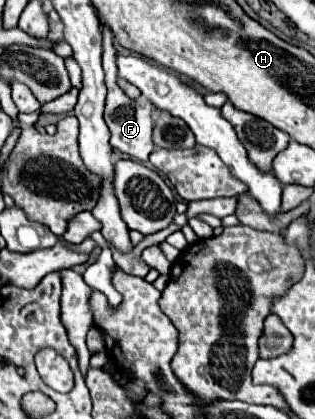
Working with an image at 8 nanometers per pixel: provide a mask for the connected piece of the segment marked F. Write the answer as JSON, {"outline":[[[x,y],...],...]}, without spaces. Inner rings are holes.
{"outline":[[[104,27],[104,55],[102,55],[102,69],[104,69],[104,83],[108,87],[106,95],[106,107],[104,107],[104,121],[110,129],[110,145],[118,149],[120,153],[130,155],[138,161],[148,161],[148,155],[154,151],[152,143],[152,127],[154,127],[154,105],[148,99],[132,101],[120,87],[118,87],[118,67],[116,67],[116,49],[112,45],[112,33],[108,27]]]}

